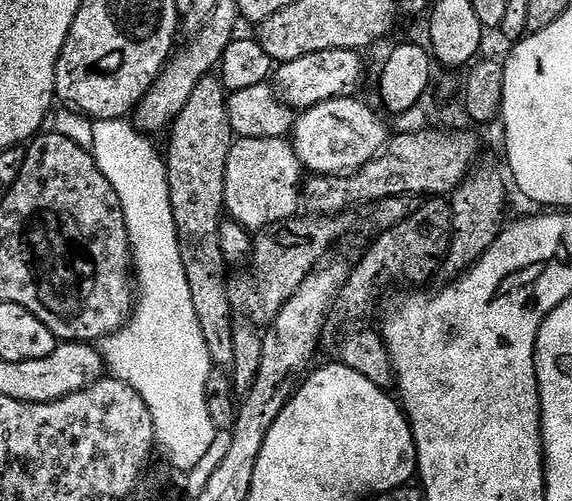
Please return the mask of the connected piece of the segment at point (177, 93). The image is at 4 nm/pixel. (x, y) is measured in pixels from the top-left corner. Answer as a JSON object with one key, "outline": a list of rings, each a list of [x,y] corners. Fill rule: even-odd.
{"outline":[[[213,18],[206,19],[202,23],[205,25],[202,26],[201,32],[195,33],[178,52],[176,49],[168,57],[165,67],[157,73],[157,79],[137,103],[131,120],[142,133],[150,134],[149,132],[157,132],[160,128],[168,129],[183,110],[183,106],[187,106],[199,81],[218,67],[231,36],[230,33],[225,33],[215,21],[216,19]]]}

